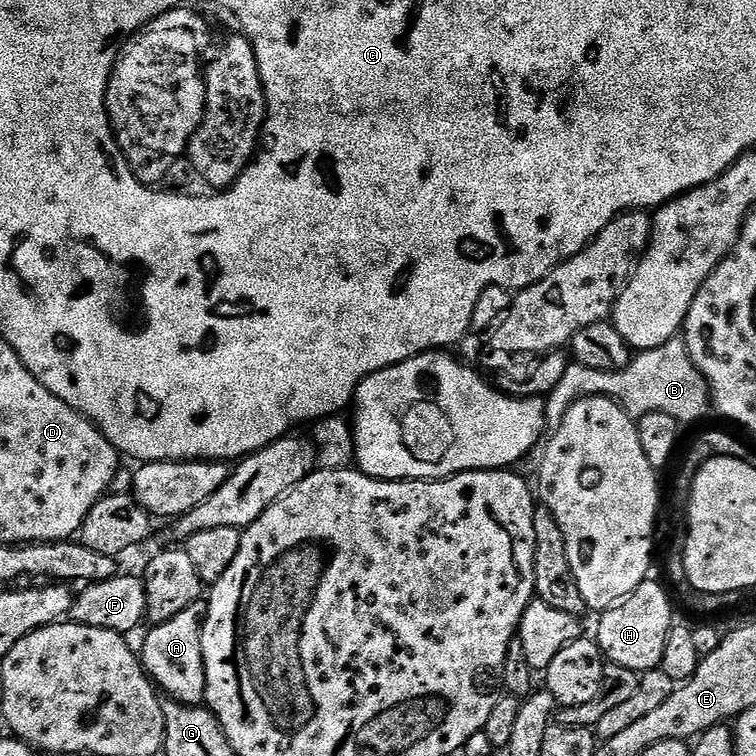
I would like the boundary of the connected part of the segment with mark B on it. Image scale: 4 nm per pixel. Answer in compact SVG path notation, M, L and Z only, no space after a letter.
M680 338L667 340L657 348L637 351L632 361L617 372L590 370L590 366L569 362L566 374L562 374L558 386L554 386L554 390L546 397L548 428L557 428L562 418L566 418L566 410L570 410L574 402L587 396L609 396L633 418L655 412L670 414L670 418L674 418L682 426L696 424L710 412L708 384L698 366L694 366L684 341Z

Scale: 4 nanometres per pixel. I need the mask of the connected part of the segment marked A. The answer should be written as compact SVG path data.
M203 599L195 600L182 614L174 614L166 622L149 627L144 636L144 645L138 648L140 663L167 699L177 700L185 706L200 706L205 703L206 666L202 658L202 634L204 618L208 614L207 603Z

